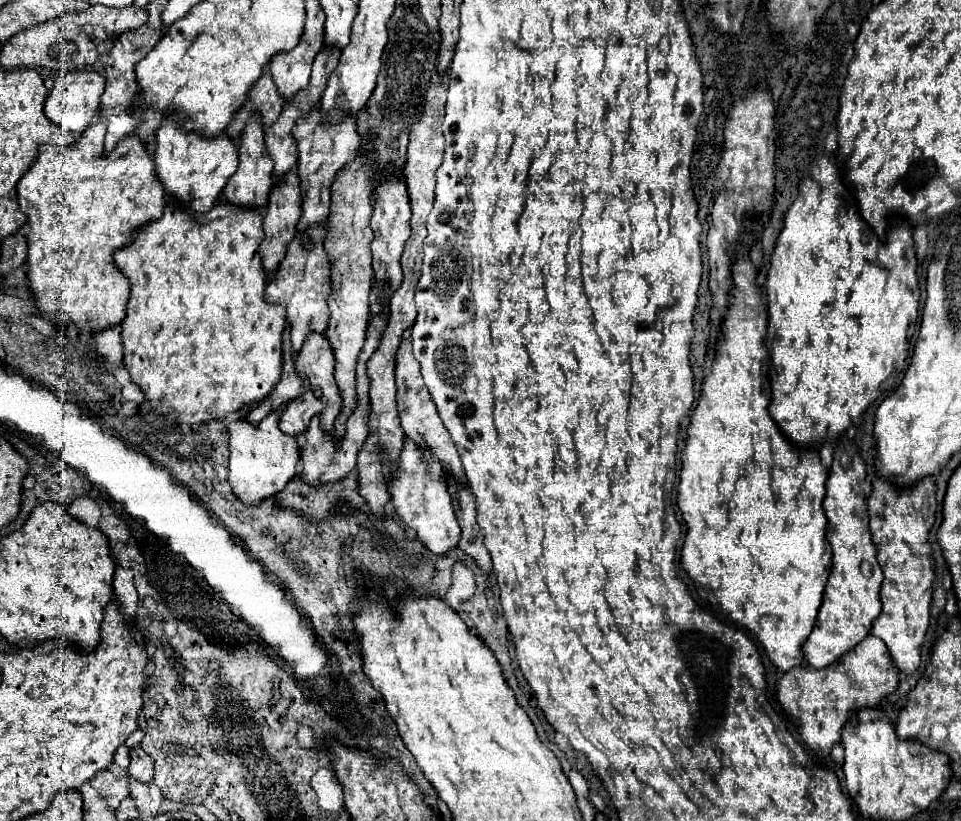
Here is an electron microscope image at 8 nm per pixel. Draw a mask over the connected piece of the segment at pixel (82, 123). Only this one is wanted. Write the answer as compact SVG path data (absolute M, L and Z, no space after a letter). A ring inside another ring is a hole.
M72 70L60 75L54 82L54 86L44 102L44 114L56 122L58 126L66 128L72 134L82 134L90 124L94 114L100 108L100 96L104 92L106 78L98 72L88 70Z

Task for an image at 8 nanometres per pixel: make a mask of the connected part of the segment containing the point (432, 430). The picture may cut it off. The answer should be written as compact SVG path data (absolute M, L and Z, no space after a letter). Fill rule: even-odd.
M410 328L404 332L404 338L400 342L400 350L396 356L396 388L398 388L396 390L398 412L400 412L404 434L408 438L412 438L418 446L428 446L434 452L434 456L440 460L444 470L448 468L454 478L464 480L464 468L462 468L458 450L454 446L452 438L448 436L446 426L440 422L440 414L436 414L436 404L432 404L432 396L428 394L428 388L422 382L420 364L416 362L414 354L412 354L412 332L410 332Z

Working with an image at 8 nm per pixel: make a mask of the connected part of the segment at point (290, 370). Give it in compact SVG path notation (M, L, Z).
M286 328L284 330L284 370L282 370L282 378L274 386L274 390L258 406L254 406L248 412L246 420L250 424L260 422L268 412L282 408L282 404L298 398L304 390L306 390L306 380L300 378L298 372L296 372L294 358L292 358L292 346L288 346L288 328Z

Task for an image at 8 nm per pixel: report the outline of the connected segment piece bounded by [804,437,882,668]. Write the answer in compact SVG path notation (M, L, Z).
M846 437L841 439L846 440L838 442L846 442L846 444L840 454L840 458L836 458L832 468L830 468L830 476L828 476L828 482L826 482L826 498L824 498L824 504L822 504L824 514L828 518L826 538L828 538L828 542L832 546L832 572L830 572L828 584L824 588L824 598L822 598L822 606L818 610L814 630L812 630L812 634L808 636L808 640L804 644L804 658L812 668L826 668L832 662L836 662L840 656L850 652L856 644L860 644L870 634L870 626L872 626L874 618L880 614L878 588L882 584L882 570L880 570L880 566L876 562L876 546L870 540L866 500L864 500L864 492L860 488L860 482L866 478L866 466L862 462L854 442Z

